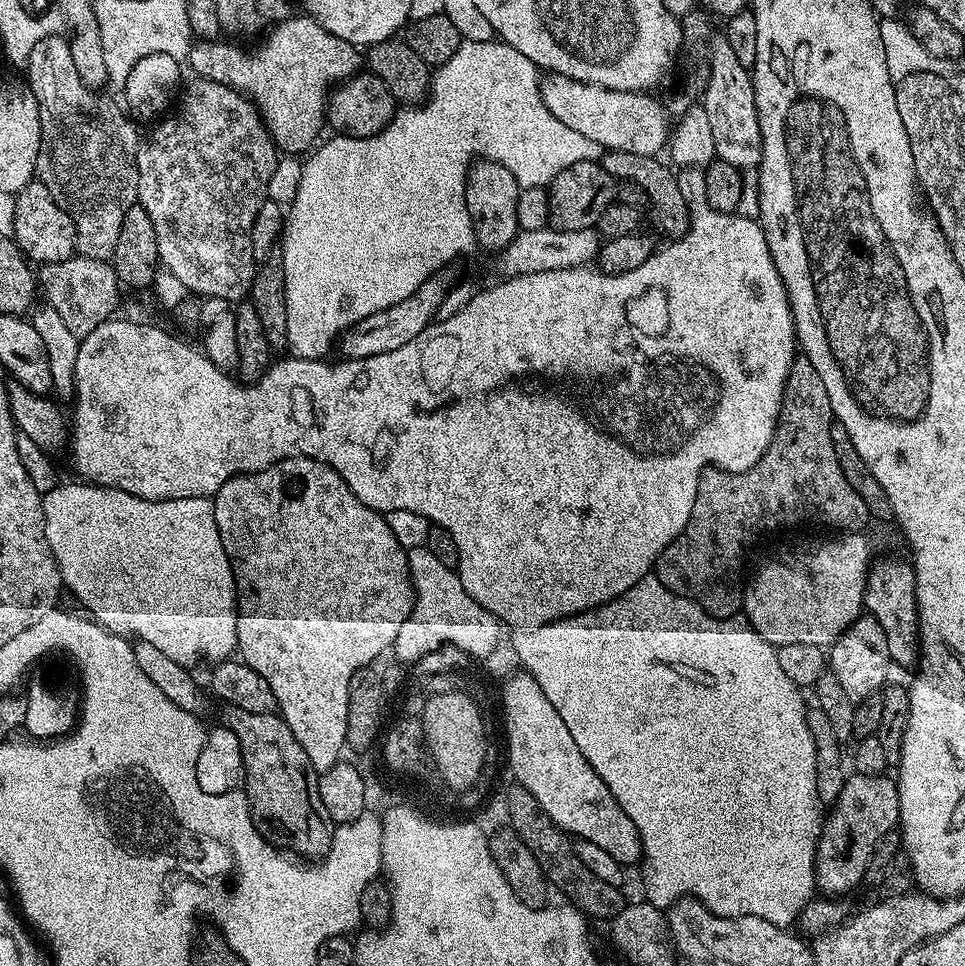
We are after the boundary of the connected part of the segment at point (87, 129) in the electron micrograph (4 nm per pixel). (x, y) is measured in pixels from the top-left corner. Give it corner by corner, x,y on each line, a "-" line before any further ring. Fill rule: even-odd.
60,34
47,36
37,45
27,61
26,70
28,70
27,87
34,94
34,98
40,107
40,153
36,163
36,176
50,190
50,194
54,194
54,202
58,202
58,206
62,206
62,210
66,210
66,214
70,214
70,218
76,227
76,252
79,255
89,256
95,260
111,261
114,254
114,246
118,246
118,233
122,231
122,218
126,218
126,210
130,210
137,203
138,166
136,165
136,150
138,147
138,135
136,136
135,126
131,124
133,121
129,119
125,109
119,103
116,105
114,101
107,100
106,97
100,96
104,94
97,94
93,89
86,86
86,82
82,82
82,78
78,76
78,69
74,66
71,43
65,37
63,40

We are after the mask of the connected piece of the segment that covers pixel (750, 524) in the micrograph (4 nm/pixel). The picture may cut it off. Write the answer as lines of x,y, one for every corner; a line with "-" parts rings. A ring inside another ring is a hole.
802,354
797,355
792,362
792,369
788,372
786,378
786,386
784,387
784,406
780,410
780,420
776,423
776,433
772,435
770,446
765,450
762,458
745,472
728,472
724,468
709,466
700,471
700,481
698,482
698,494
694,502
694,510
690,514
690,522
682,530
682,534
678,534
678,538
674,538
674,542
670,542
670,546
666,546
666,550
662,550
662,554
657,558
654,565
654,575
658,582
662,582
662,586
666,586
666,590
670,590
674,594
678,594
687,600
693,600
702,611
708,612
715,616
718,620
730,620
743,609
744,606
744,589
746,587
746,572
744,576
744,555
759,542
763,536
768,536
771,532
780,532
783,528
800,528
803,524
821,524
824,528
833,528
831,531
836,534
860,534
865,531
864,527
870,524
870,517
866,510
866,502
862,502
862,498
858,498
858,494
854,490
854,486
850,486
850,482
846,482
846,478
842,474
842,466
838,466
838,454
834,454
834,446
830,438
830,426
834,422
832,407
830,406
830,394
826,394
826,386
822,382
822,378
818,378
818,370
814,370
814,366
810,366
808,359

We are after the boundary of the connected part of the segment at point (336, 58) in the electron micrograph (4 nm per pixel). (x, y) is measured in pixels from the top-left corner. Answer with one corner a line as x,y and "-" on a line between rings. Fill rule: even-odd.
289,15
288,19
275,25
252,53
239,48
236,44
227,44
224,38
204,38
189,47
186,57
187,63
192,63
197,77
217,80
228,84
238,92
243,92
255,104
277,149
284,154
301,154
300,152
304,151
307,153
313,147
312,140
321,139
320,127
323,129
326,124
326,109
330,93
344,81
357,75
362,68
362,52
357,45
330,34
330,30
323,28
311,16
299,15

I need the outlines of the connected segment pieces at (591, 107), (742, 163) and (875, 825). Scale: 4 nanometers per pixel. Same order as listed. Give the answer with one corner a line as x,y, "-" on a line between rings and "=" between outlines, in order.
548,74
541,79
542,102
558,122
582,134
590,142
598,142
601,149
630,154
656,156
665,151
670,140
670,120
664,117
655,95
642,92
610,90
597,84
587,84
569,76
=
716,34
710,40
708,62
709,80
704,87
702,103
706,110
706,118
710,118
716,155
719,159
733,164
735,168
741,170
755,169
760,163
760,155
762,154
762,134
758,126
758,110
754,102
751,71
746,66
742,66
742,62
738,62
734,49
730,47
730,42
726,42
726,38
722,34
=
849,775
842,794
823,817
820,841
816,844
816,886
825,897
840,898
843,892
862,884
876,845
900,823
900,799
891,775

